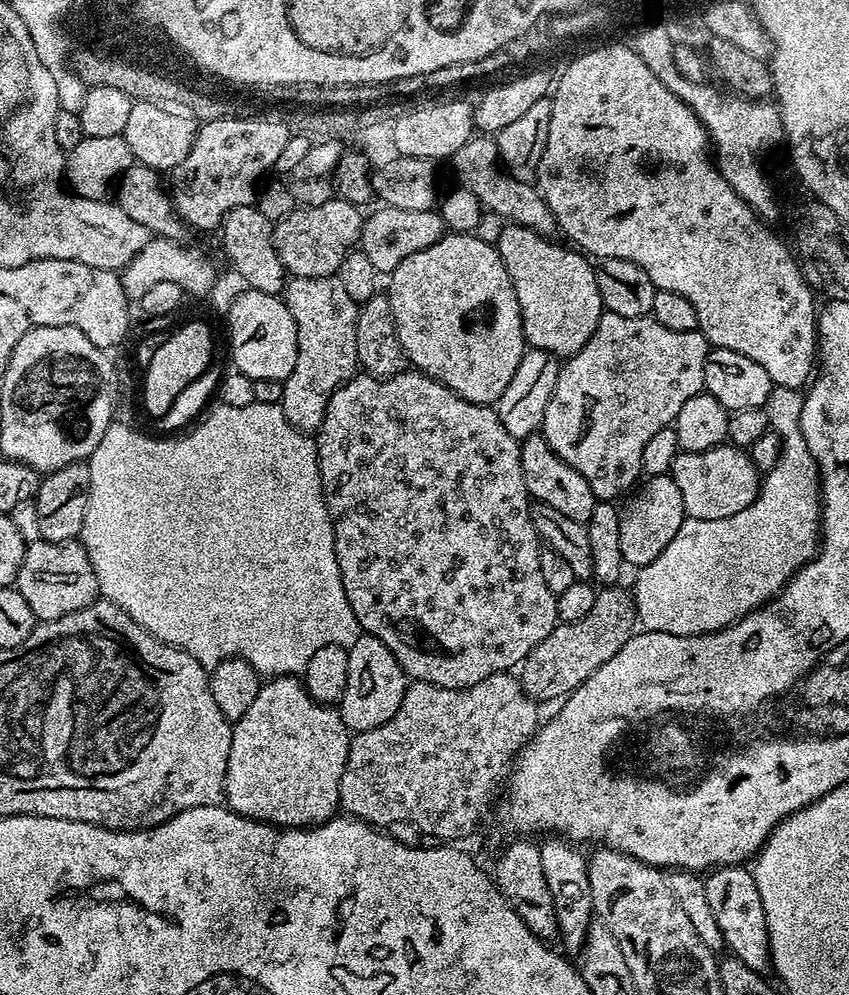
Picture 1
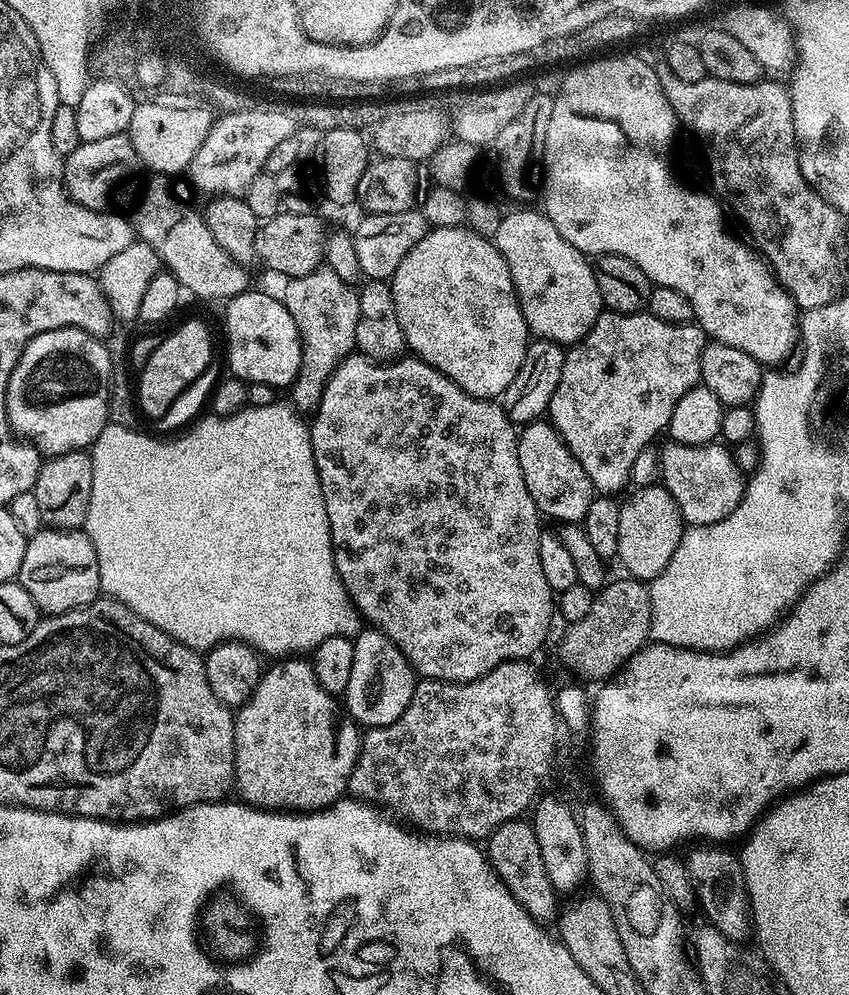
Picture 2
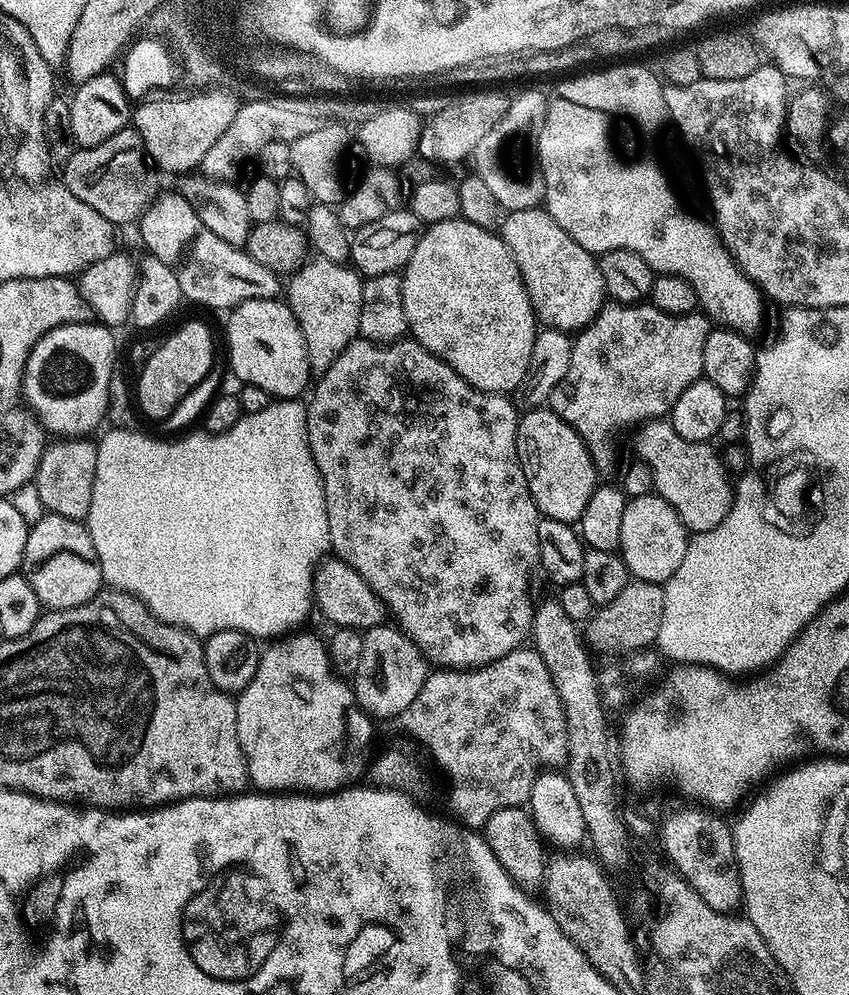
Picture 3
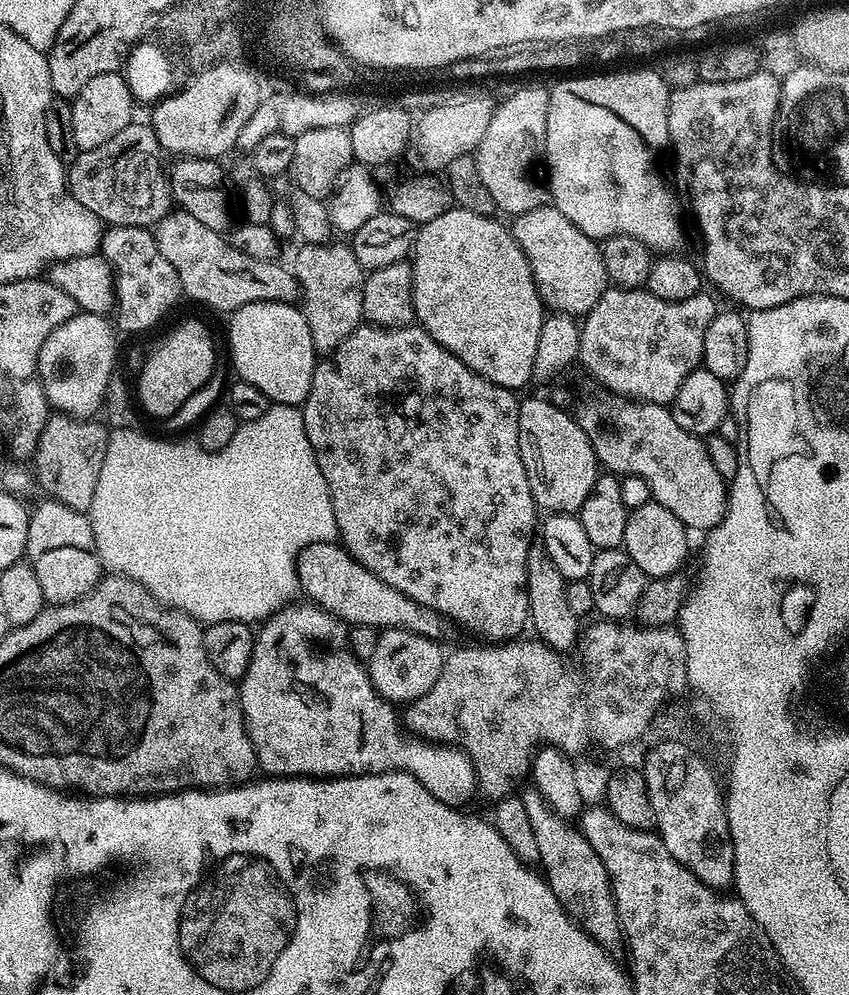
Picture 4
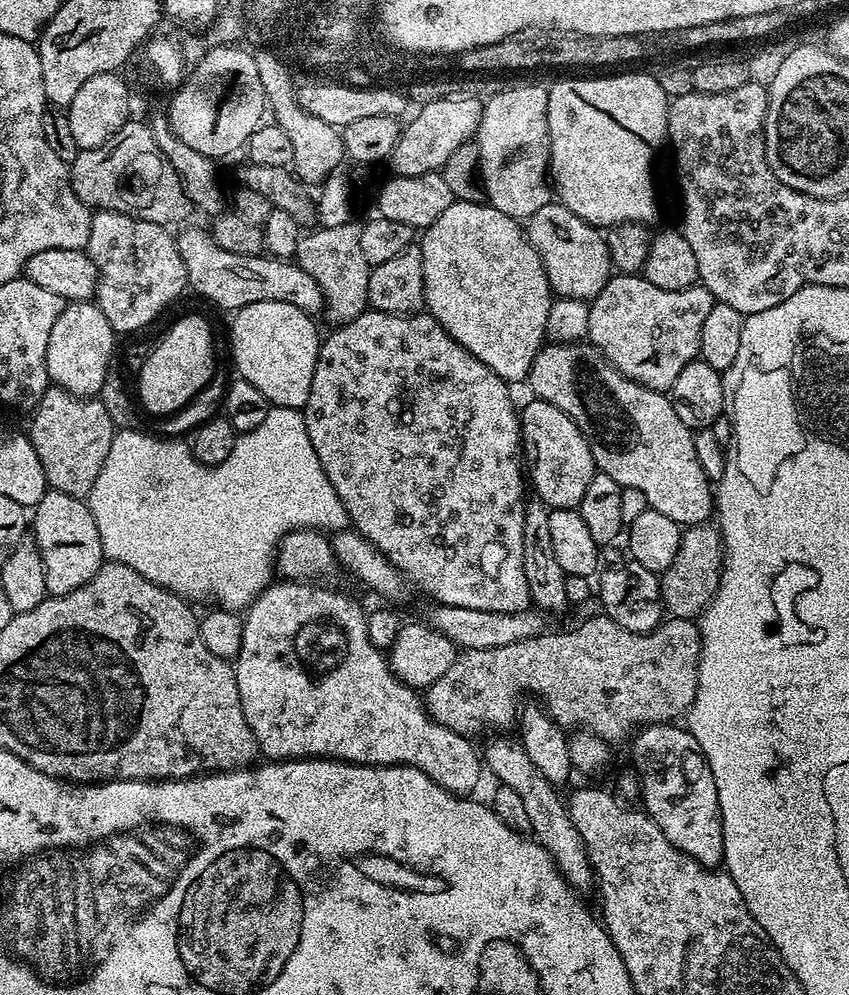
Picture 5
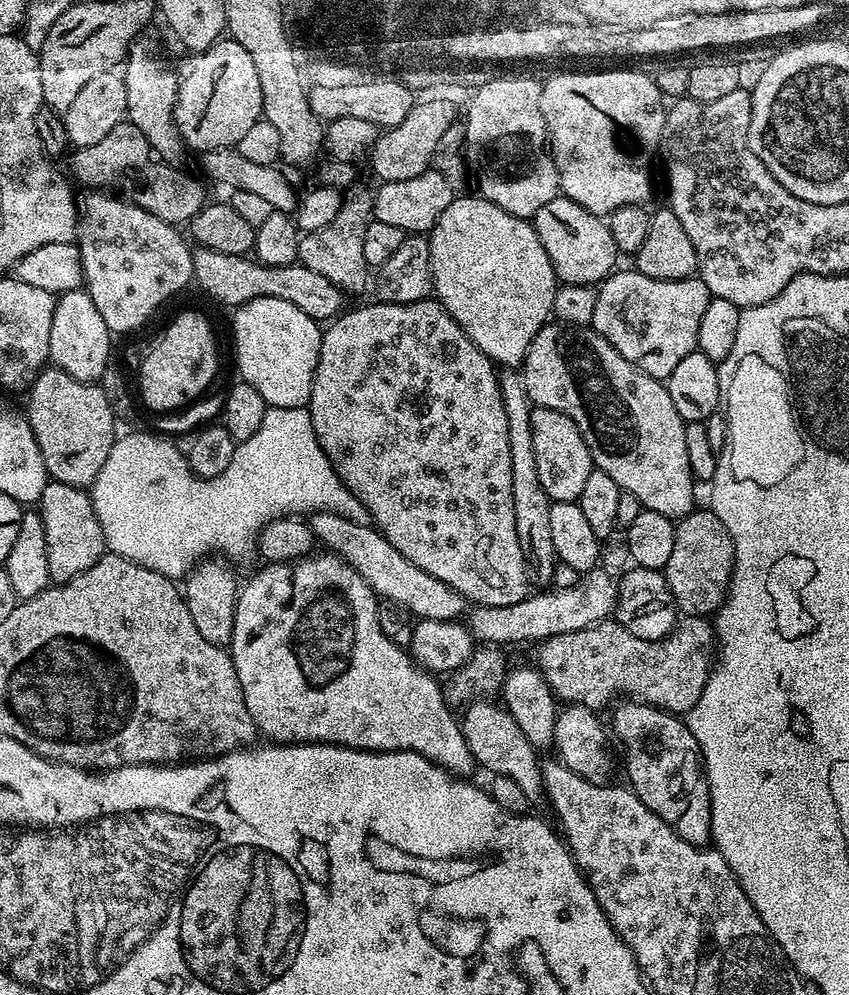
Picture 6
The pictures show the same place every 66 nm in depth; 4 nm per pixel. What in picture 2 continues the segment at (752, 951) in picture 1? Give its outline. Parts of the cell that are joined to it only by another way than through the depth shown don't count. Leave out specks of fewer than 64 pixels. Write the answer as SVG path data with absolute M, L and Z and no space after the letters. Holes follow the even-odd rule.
M696 846L692 853L686 857L688 876L695 888L695 899L698 901L698 908L705 912L707 919L713 928L717 928L726 938L737 942L747 941L753 931L752 904L748 900L748 891L744 888L744 871L740 865L740 857L735 851L727 852L724 846Z

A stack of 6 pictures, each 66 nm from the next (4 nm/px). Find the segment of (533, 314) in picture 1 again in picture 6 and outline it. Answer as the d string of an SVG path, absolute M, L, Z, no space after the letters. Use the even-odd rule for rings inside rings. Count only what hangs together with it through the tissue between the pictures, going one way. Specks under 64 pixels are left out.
M558 194L546 202L546 206L538 210L534 223L546 254L550 254L550 262L560 284L596 286L611 276L617 267L618 253L614 246L614 234L610 234L607 223L590 210L578 206L578 202L568 196Z

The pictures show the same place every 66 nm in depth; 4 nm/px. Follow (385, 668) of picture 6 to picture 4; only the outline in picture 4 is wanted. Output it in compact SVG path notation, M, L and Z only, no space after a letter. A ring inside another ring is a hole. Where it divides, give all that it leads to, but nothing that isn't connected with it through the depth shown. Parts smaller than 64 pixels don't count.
M300 603L284 605L259 625L250 666L238 684L244 725L256 751L259 771L272 778L408 772L418 778L438 802L446 802L452 808L467 805L464 803L478 792L476 765L469 756L451 744L433 742L416 734L407 736L405 725L402 720L400 725L396 717L397 709L374 690L367 667L354 655L354 648L349 643L349 625L316 603Z

